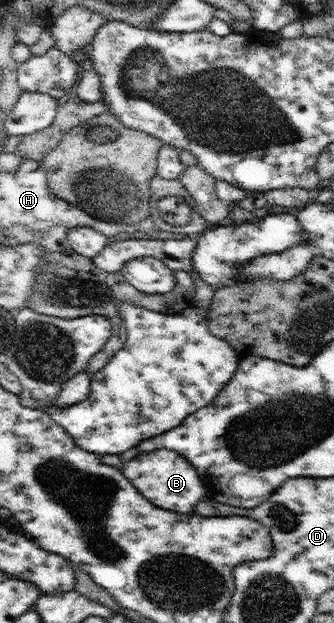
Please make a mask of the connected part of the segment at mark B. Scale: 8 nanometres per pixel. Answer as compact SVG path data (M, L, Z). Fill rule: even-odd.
M161 449L147 454L137 454L133 460L121 464L123 468L119 470L125 478L155 506L180 513L193 513L197 502L207 499L206 488L193 465L173 450Z

